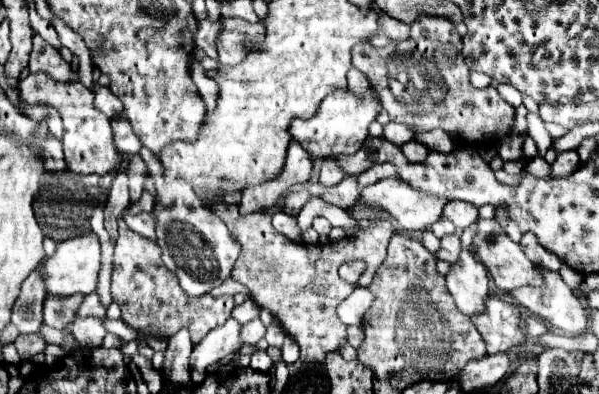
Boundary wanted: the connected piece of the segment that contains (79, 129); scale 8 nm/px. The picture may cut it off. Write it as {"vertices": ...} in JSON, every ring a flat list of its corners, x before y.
{"vertices":[[45,72,29,74,25,80,19,82,21,98,29,104,47,104,57,108,57,112,63,118,63,150,67,158,67,166,73,172,97,172,97,174,109,174,111,170,117,170,121,166,121,154,113,146,113,132,109,118,95,108,93,104,93,92,79,82,57,82]]}

